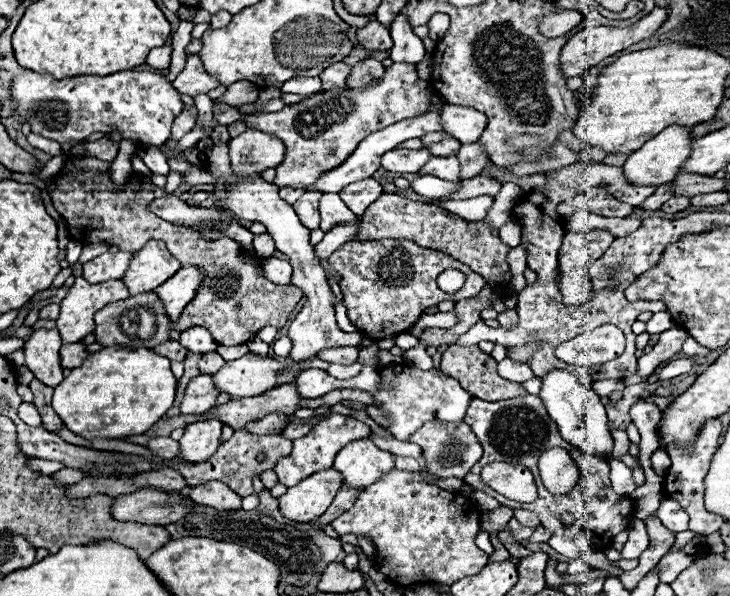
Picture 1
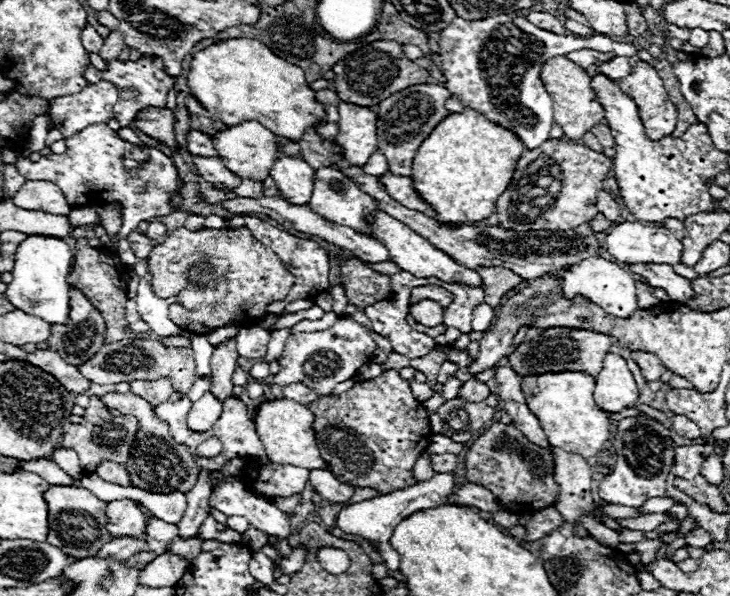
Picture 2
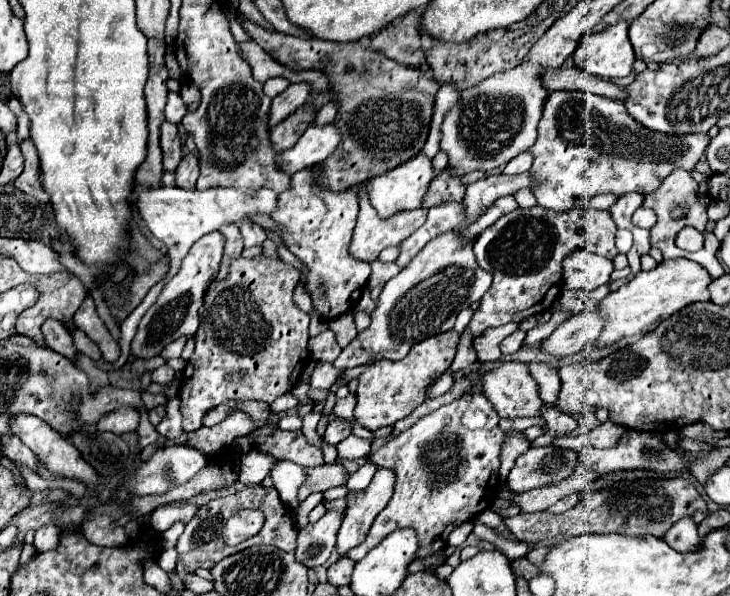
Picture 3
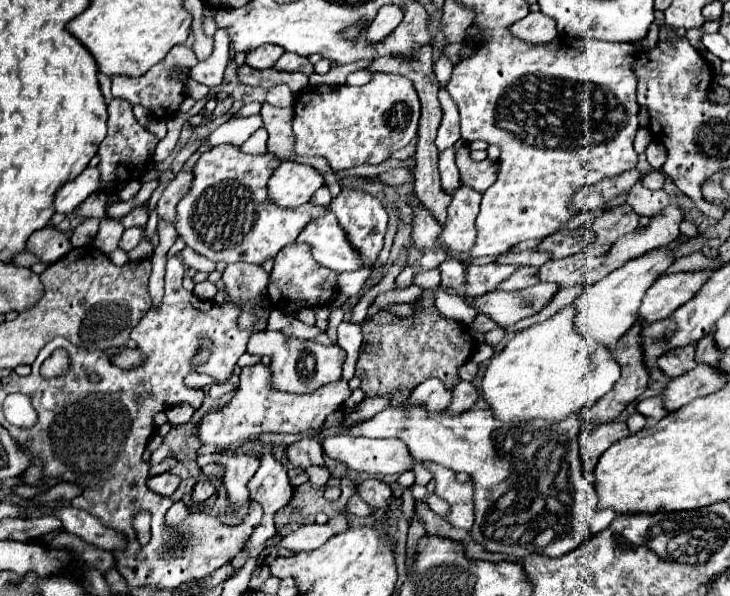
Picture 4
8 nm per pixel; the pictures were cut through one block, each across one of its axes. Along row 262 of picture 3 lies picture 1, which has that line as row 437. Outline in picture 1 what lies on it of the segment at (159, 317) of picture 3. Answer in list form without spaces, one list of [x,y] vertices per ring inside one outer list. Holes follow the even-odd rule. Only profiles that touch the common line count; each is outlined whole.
[[[208,418],[204,422],[194,422],[184,428],[184,436],[180,442],[180,460],[186,462],[202,462],[208,460],[220,446],[220,420]]]

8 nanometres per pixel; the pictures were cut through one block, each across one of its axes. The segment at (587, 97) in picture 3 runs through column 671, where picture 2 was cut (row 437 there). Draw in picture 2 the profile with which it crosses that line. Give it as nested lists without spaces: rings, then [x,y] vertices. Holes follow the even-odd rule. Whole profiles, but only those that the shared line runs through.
[[[108,392],[102,396],[102,402],[108,408],[116,408],[122,414],[134,414],[140,422],[136,440],[130,448],[130,458],[126,462],[126,470],[130,472],[130,480],[132,486],[148,490],[148,492],[188,492],[196,480],[198,480],[198,466],[194,464],[194,456],[190,456],[188,448],[184,444],[178,444],[168,430],[168,424],[158,420],[158,416],[152,412],[152,406],[136,396],[134,392],[126,392],[126,394],[118,394],[118,392]],[[142,438],[150,438],[150,440],[142,440]]]

